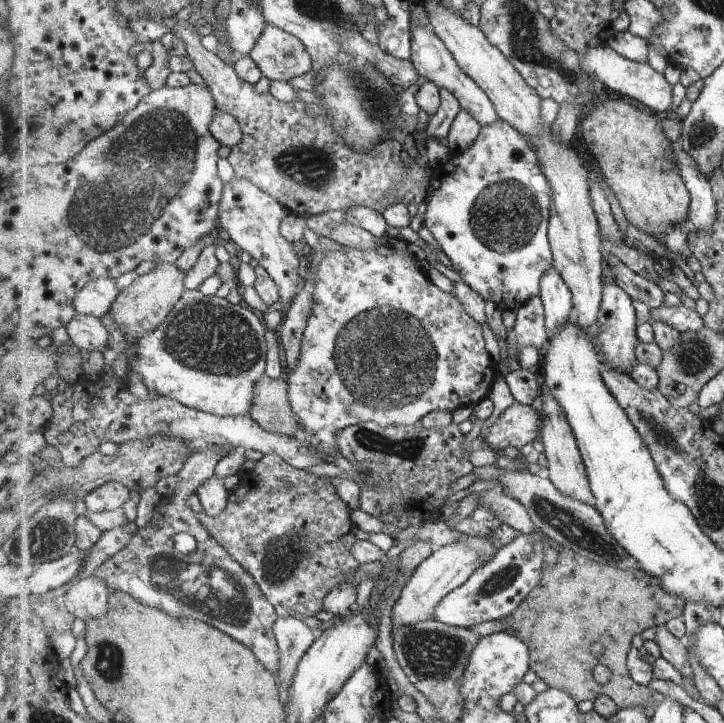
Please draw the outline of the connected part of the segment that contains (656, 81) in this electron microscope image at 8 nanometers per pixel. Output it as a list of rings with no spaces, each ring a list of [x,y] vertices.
[[[610,44],[591,48],[583,54],[581,66],[587,68],[587,72],[596,79],[603,89],[611,89],[622,95],[633,98],[655,112],[671,110],[673,104],[673,86],[667,82],[663,74],[651,67],[649,62],[637,63],[627,60],[614,50]]]

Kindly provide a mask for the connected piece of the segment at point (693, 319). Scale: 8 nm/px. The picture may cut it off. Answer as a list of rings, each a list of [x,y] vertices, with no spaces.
[[[683,304],[670,308],[663,306],[650,311],[651,324],[655,324],[655,322],[661,320],[661,322],[673,326],[679,333],[688,331],[696,332],[697,330],[701,330],[703,326],[706,326],[704,324],[704,318],[699,316],[699,312],[696,312],[695,309],[687,308]]]

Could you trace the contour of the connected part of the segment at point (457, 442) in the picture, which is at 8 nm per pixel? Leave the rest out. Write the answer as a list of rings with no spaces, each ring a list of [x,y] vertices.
[[[364,421],[363,424],[347,427],[339,432],[339,448],[347,460],[352,463],[385,464],[387,472],[395,474],[393,478],[397,480],[395,490],[371,490],[363,483],[360,488],[365,488],[365,492],[361,491],[359,495],[360,510],[388,524],[389,528],[384,533],[390,536],[409,526],[411,518],[427,522],[434,517],[436,521],[441,521],[440,510],[443,503],[447,504],[449,496],[455,493],[451,490],[453,483],[477,470],[471,464],[469,455],[478,448],[479,443],[473,444],[470,450],[464,450],[465,435],[455,423],[445,428],[426,428],[422,421],[415,426],[381,426],[374,421]]]

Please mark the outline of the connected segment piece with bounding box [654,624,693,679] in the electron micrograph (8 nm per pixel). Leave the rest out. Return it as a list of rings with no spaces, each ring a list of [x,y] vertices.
[[[659,624],[655,628],[655,642],[658,644],[662,657],[666,659],[683,676],[692,679],[693,668],[689,662],[689,650],[687,650],[684,639],[677,639],[673,636],[665,624]]]

